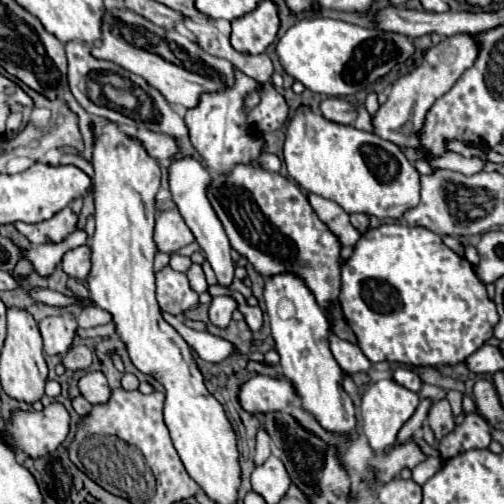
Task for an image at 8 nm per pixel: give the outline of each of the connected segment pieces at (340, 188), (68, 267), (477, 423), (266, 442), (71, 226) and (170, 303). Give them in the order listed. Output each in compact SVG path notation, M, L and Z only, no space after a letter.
M300 108L300 110L294 114L294 118L288 122L288 136L286 136L286 142L284 142L284 162L286 162L286 168L288 168L290 178L292 178L300 188L304 188L304 190L308 190L308 192L312 192L312 194L318 194L318 196L322 196L322 198L328 198L328 200L332 200L332 202L336 202L336 204L340 204L348 214L352 214L352 212L362 212L362 214L376 216L376 218L394 218L394 220L396 220L396 218L402 218L406 210L418 206L418 202L420 202L420 174L418 174L418 170L414 168L414 164L408 162L408 158L402 154L402 150L400 150L396 144L390 144L388 140L382 140L380 136L376 136L376 134L372 134L372 132L364 132L364 130L356 130L354 126L342 126L342 124L330 122L330 120L326 120L324 116L314 114L314 112L308 110L308 108Z
M80 246L68 252L68 256L62 258L62 266L64 272L72 278L80 278L84 280L90 272L90 248L88 246Z
M464 412L464 420L438 442L438 452L442 460L448 460L472 448L488 448L490 440L490 426L476 412Z
M260 428L260 432L258 432L258 446L256 446L256 458L254 458L254 462L256 462L256 464L262 464L268 456L270 456L270 438L268 438L266 432Z
M64 208L58 214L54 214L50 220L44 220L38 224L18 222L14 224L14 228L20 234L24 234L32 246L38 246L44 242L62 242L68 234L76 230L76 220L78 216L70 208Z
M166 266L156 274L156 300L164 312L178 316L198 304L198 294L190 288L186 274Z

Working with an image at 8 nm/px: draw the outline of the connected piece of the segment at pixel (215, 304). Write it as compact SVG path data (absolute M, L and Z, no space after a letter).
M214 296L212 304L210 304L210 320L216 326L228 326L228 322L232 320L232 312L238 308L236 300L230 296Z

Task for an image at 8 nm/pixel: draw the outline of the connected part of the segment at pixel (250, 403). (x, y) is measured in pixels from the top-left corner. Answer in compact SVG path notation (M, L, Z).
M258 374L240 390L240 404L246 412L252 414L284 410L294 400L298 400L298 394L294 392L294 384L290 384L286 378Z

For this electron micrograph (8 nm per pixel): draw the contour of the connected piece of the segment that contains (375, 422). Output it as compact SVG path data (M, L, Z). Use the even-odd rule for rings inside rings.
M392 378L372 382L364 390L362 404L360 404L360 418L364 422L364 434L366 434L372 450L390 448L390 444L394 444L394 440L396 440L400 426L414 414L416 406L418 406L418 394L410 392L408 388L402 388L400 384L394 384Z

